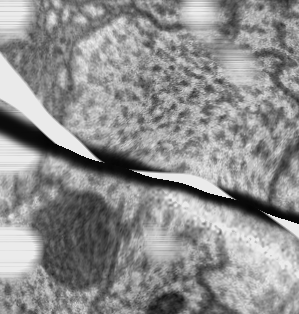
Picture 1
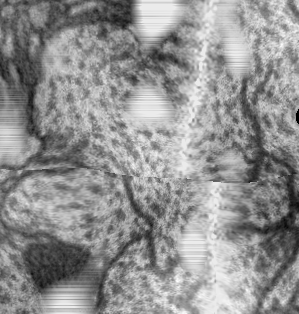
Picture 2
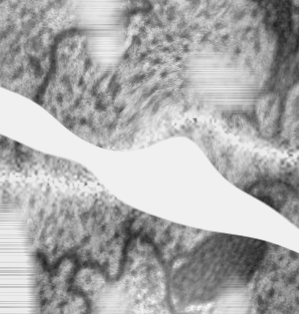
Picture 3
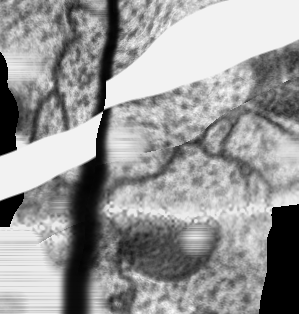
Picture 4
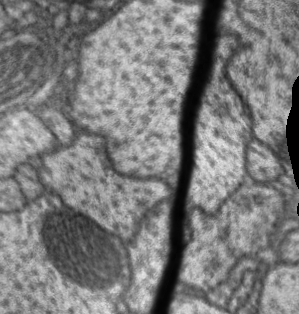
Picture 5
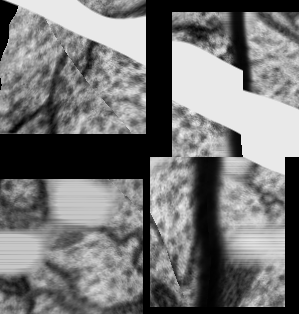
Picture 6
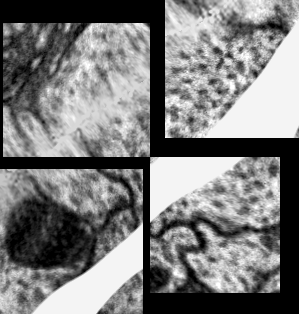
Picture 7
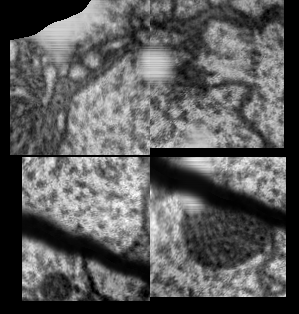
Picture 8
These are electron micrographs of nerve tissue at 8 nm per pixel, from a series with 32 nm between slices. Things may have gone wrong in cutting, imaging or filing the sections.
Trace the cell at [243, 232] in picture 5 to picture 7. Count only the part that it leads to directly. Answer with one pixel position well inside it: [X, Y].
[231, 269]

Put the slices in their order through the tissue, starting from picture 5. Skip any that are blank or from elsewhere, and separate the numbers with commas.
5, 1, 8, 4, 7, 6, 3, 2

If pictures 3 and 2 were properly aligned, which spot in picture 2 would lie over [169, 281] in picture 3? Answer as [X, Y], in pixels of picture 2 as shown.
[101, 278]

